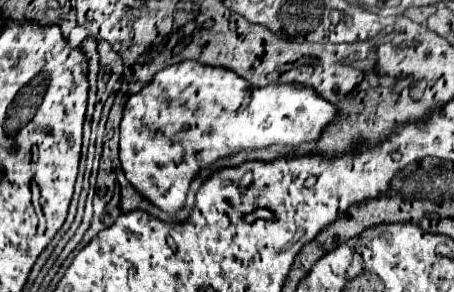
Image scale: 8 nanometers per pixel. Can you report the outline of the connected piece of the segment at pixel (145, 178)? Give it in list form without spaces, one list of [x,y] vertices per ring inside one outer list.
[[[183,61],[159,71],[149,85],[145,85],[137,95],[127,99],[121,119],[119,159],[129,183],[155,207],[173,213],[183,207],[191,179],[201,169],[215,163],[215,159],[239,151],[265,149],[275,143],[297,147],[305,141],[317,141],[321,137],[323,127],[335,117],[337,107],[321,99],[311,87],[303,87],[297,83],[271,83],[263,89],[243,89],[243,79],[237,77],[233,71],[227,71],[223,67],[207,67],[197,61]]]

